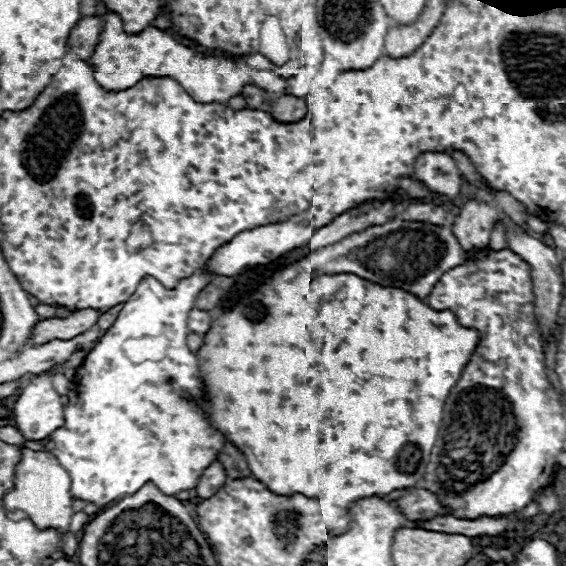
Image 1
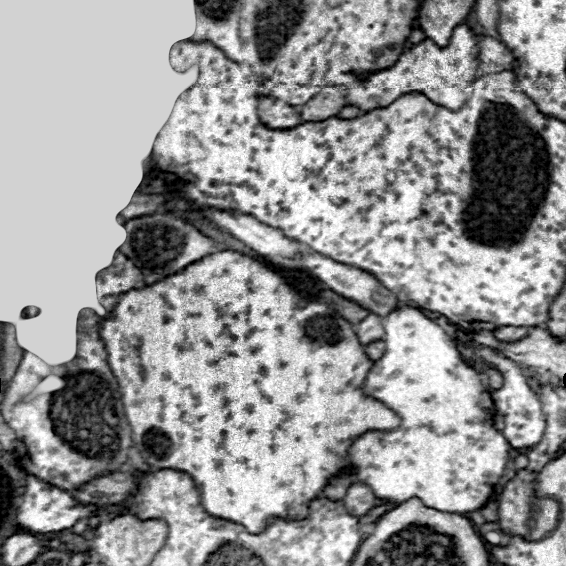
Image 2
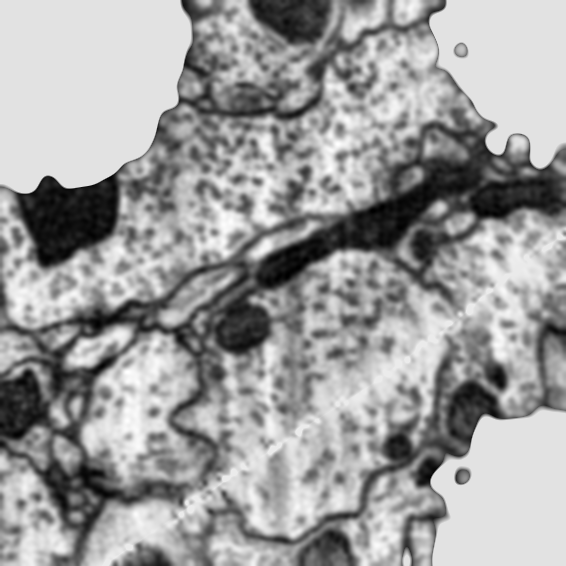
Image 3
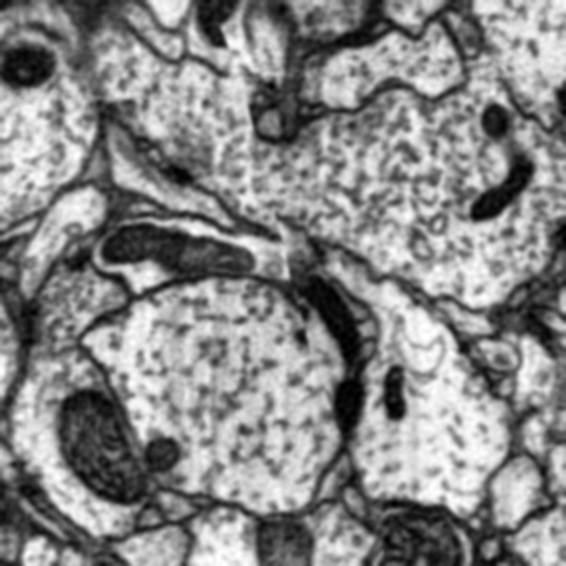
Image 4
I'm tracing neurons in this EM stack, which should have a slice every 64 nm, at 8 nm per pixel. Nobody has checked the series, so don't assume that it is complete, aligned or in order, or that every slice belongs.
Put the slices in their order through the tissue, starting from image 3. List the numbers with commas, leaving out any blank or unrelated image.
3, 2, 1, 4

